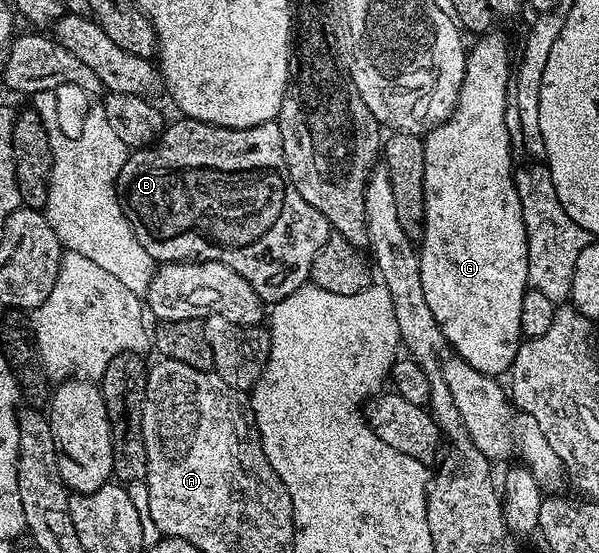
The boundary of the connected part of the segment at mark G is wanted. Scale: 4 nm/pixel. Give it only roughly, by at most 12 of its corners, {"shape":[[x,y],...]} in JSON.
{"shape":[[469,45],[425,133],[418,261],[442,339],[509,373],[528,240],[512,56]]}

